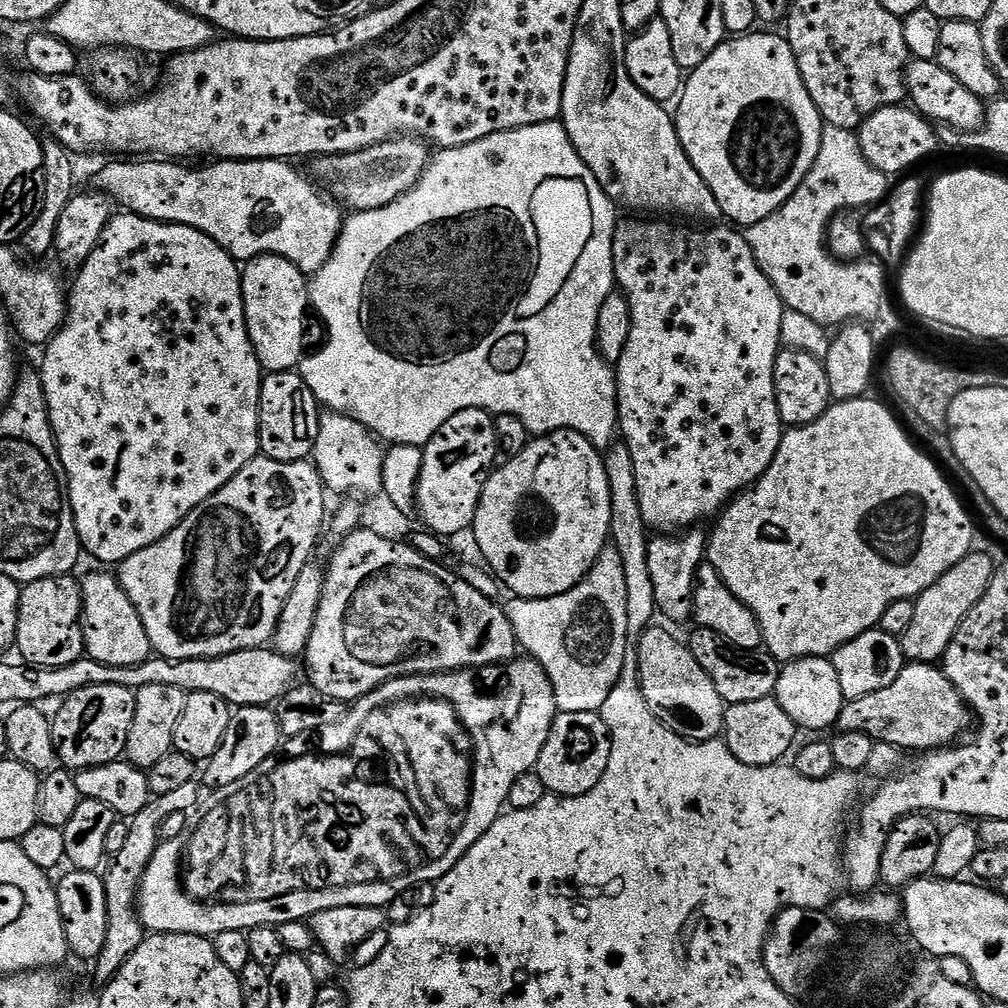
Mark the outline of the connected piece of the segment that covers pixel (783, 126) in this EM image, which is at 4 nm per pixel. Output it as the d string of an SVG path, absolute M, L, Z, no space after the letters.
M753 30L743 36L732 36L725 39L724 43L716 47L714 54L710 54L710 58L706 58L706 62L702 62L697 68L693 68L687 73L678 97L678 103L675 105L677 108L674 108L678 138L690 158L694 170L698 170L698 174L702 174L706 186L710 186L721 213L725 217L729 216L733 220L729 221L736 226L757 224L770 218L770 214L777 212L792 197L794 190L798 190L802 178L806 178L810 166L814 166L814 158L818 158L818 146L822 142L822 134L826 127L824 121L820 119L818 106L814 106L814 98L810 98L810 90L806 90L806 86L802 82L798 62L790 50L787 39L783 35L771 36L768 32L771 31Z

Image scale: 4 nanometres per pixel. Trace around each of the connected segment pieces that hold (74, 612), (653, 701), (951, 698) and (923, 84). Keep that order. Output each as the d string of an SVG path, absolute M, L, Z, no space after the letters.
M65 574L63 576L51 576L50 578L42 578L35 580L29 584L23 585L20 594L20 609L18 610L18 626L16 627L16 642L14 645L15 651L21 652L24 655L23 663L34 668L57 668L58 666L70 666L70 662L78 662L86 652L84 646L84 625L82 617L84 615L84 594L82 584L79 579L75 580L75 575Z
M657 626L648 627L640 636L637 643L638 687L646 698L646 703L650 705L650 710L654 710L657 718L663 722L674 734L678 734L687 740L714 740L724 731L724 709L726 707L722 694L718 694L718 686L710 682L710 674L698 666L698 658L689 650L687 643L683 639L671 636L664 628Z
M905 663L902 674L874 694L845 703L838 721L841 732L866 734L871 740L889 744L897 750L909 748L912 754L935 752L937 748L955 745L968 727L974 724L974 713L962 694L946 678L943 667L936 664Z
M909 59L908 67L904 70L904 87L911 107L933 125L953 128L957 134L983 129L985 101L980 100L978 94L970 94L970 90L966 90L966 86L962 86L962 82L954 78L954 74L950 74L940 65L939 59Z

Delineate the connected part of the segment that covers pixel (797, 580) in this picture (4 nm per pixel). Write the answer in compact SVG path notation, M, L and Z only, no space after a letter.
M868 399L833 403L814 422L789 427L780 437L774 462L770 462L770 466L760 475L753 487L739 493L724 511L719 513L715 521L716 529L713 530L712 536L710 532L706 540L707 563L714 566L722 582L756 615L764 639L763 647L781 662L801 660L807 656L831 657L832 653L846 642L858 638L864 632L873 631L879 625L882 614L886 614L886 606L890 606L890 602L915 600L927 588L934 586L934 582L938 582L938 578L942 578L946 570L962 562L962 558L966 558L974 548L973 517L965 501L958 492L956 497L955 490L944 481L943 474L931 460L933 457L923 456L912 445L911 438L904 433L903 426L892 417L891 410L876 400Z

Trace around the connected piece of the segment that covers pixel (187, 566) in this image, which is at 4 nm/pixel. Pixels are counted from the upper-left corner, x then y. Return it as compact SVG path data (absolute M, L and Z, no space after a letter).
M259 455L245 466L222 490L218 490L202 506L194 509L188 517L166 538L154 542L154 546L146 546L146 550L138 550L138 554L130 554L130 558L118 565L118 579L120 588L126 590L130 602L138 610L142 618L142 626L146 626L146 634L152 643L153 653L165 656L171 660L185 660L186 658L218 658L226 654L234 654L238 650L265 647L275 637L276 627L282 618L282 610L286 606L286 598L290 598L290 590L294 590L294 582L298 582L298 574L302 574L302 566L306 566L313 557L316 543L320 540L320 532L326 528L326 512L324 516L324 496L326 489L322 478L318 474L315 464L299 460L293 464L272 460L266 455Z

